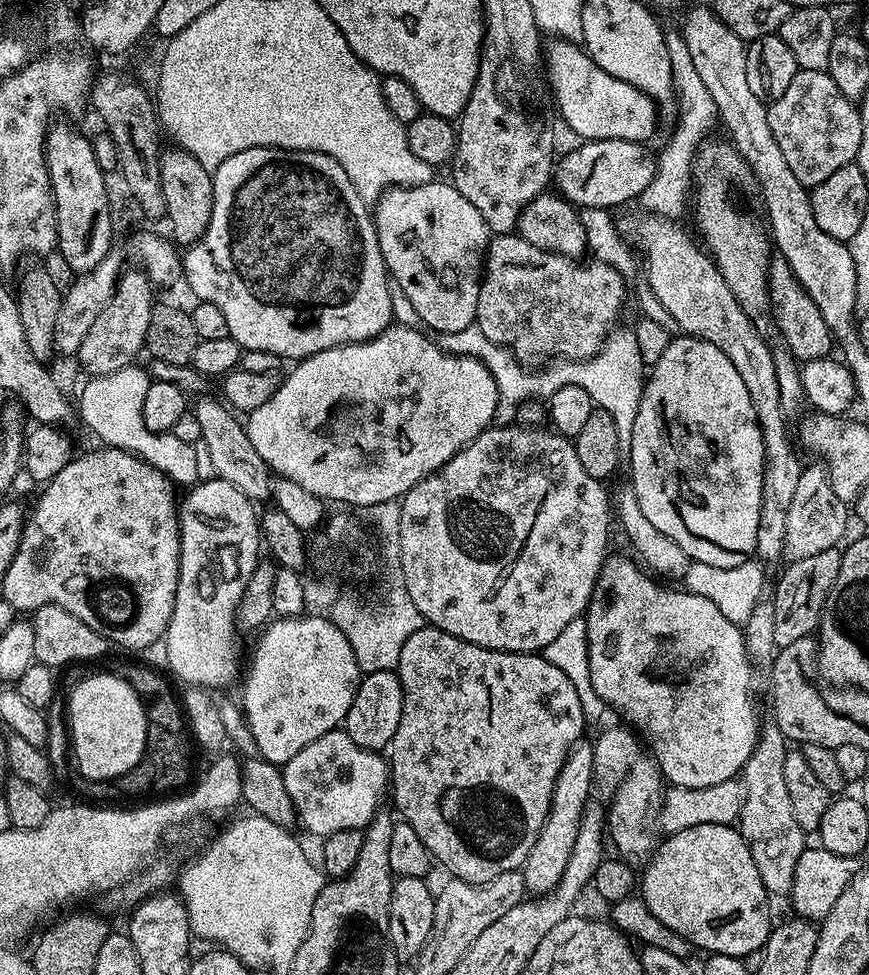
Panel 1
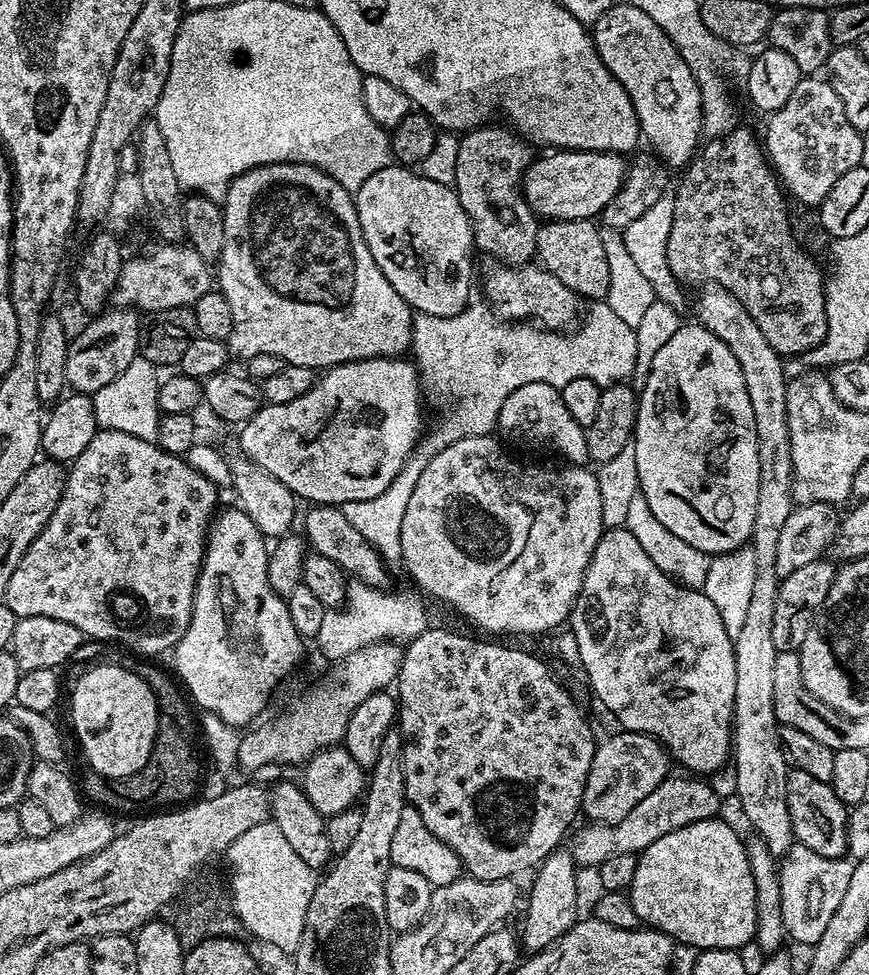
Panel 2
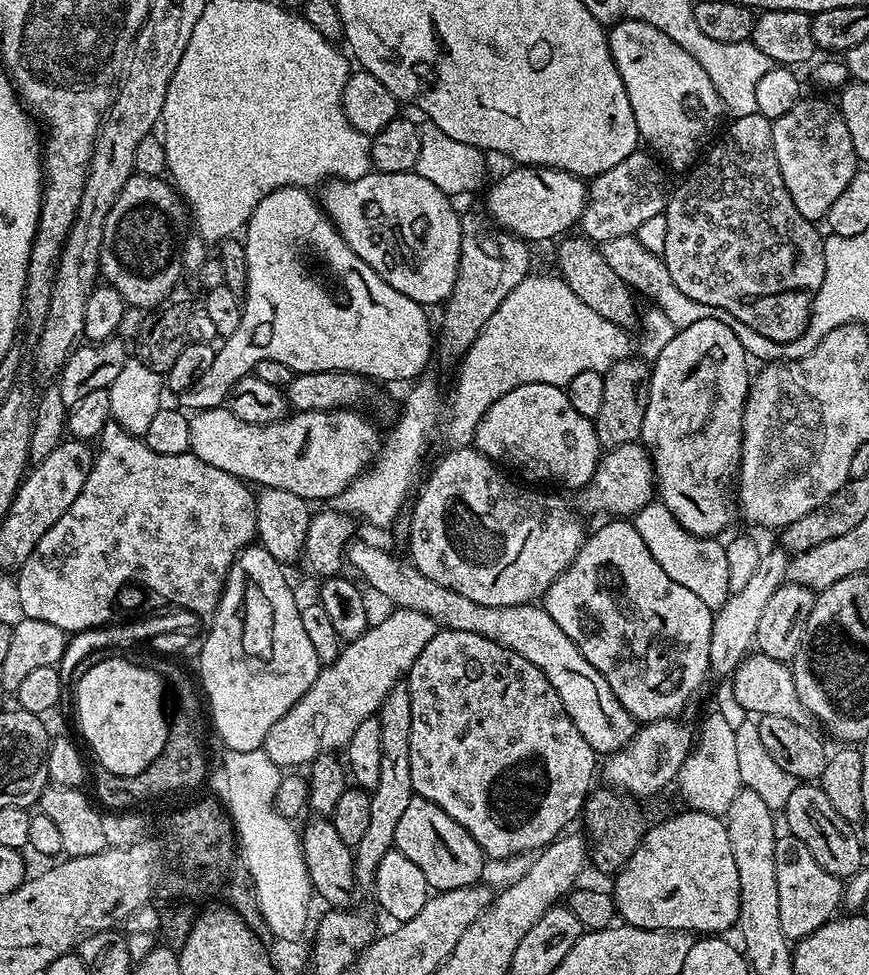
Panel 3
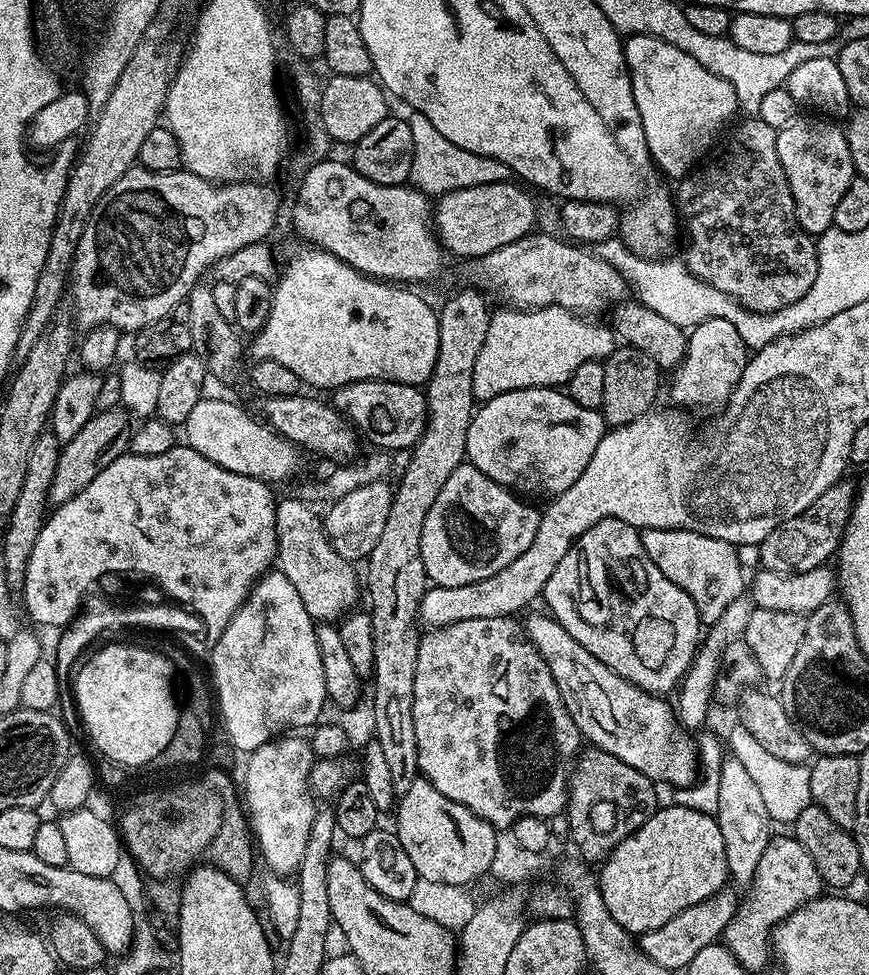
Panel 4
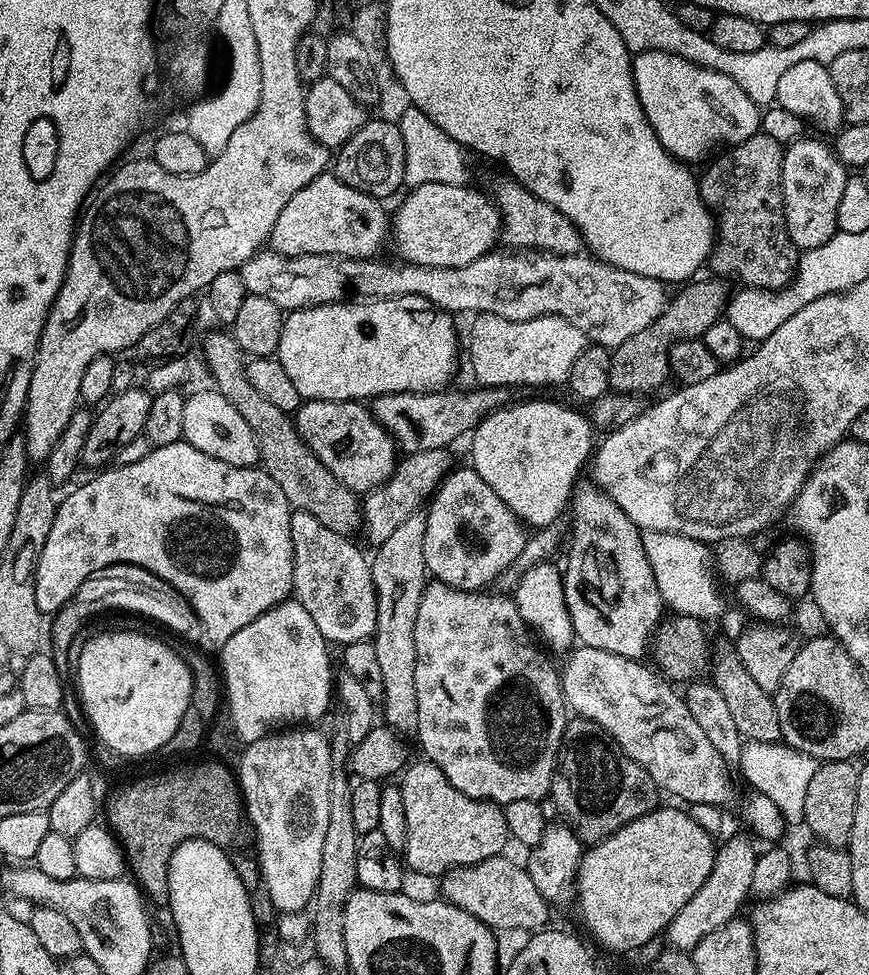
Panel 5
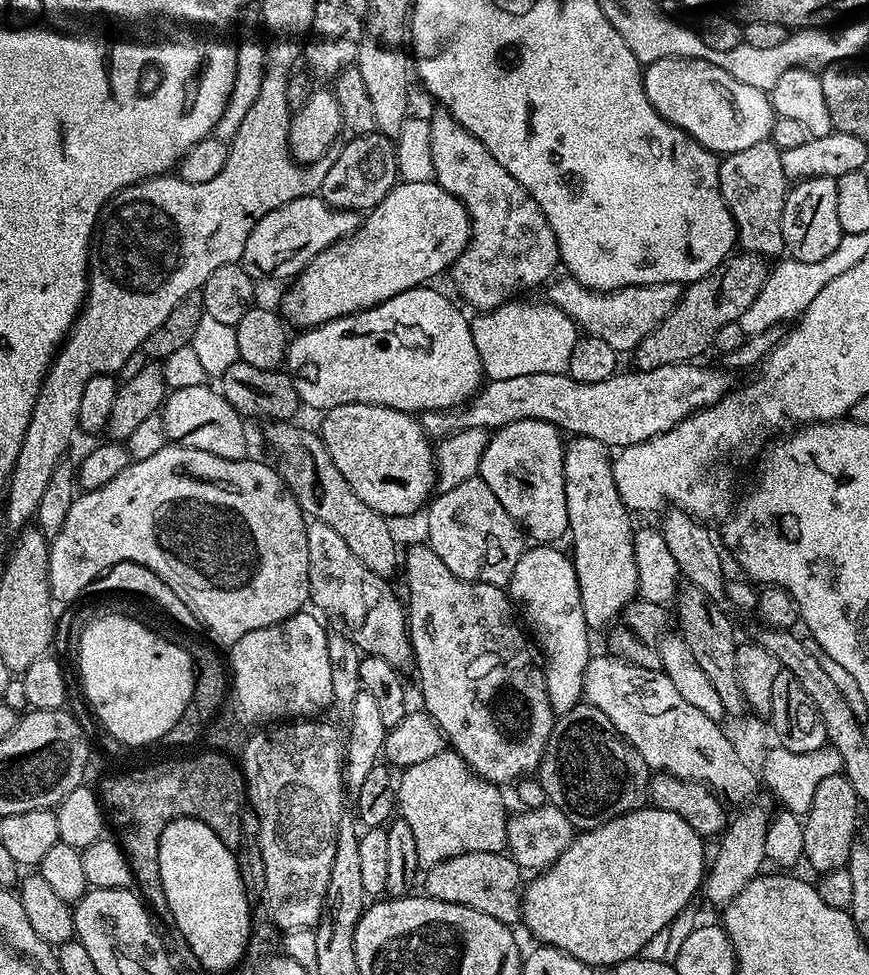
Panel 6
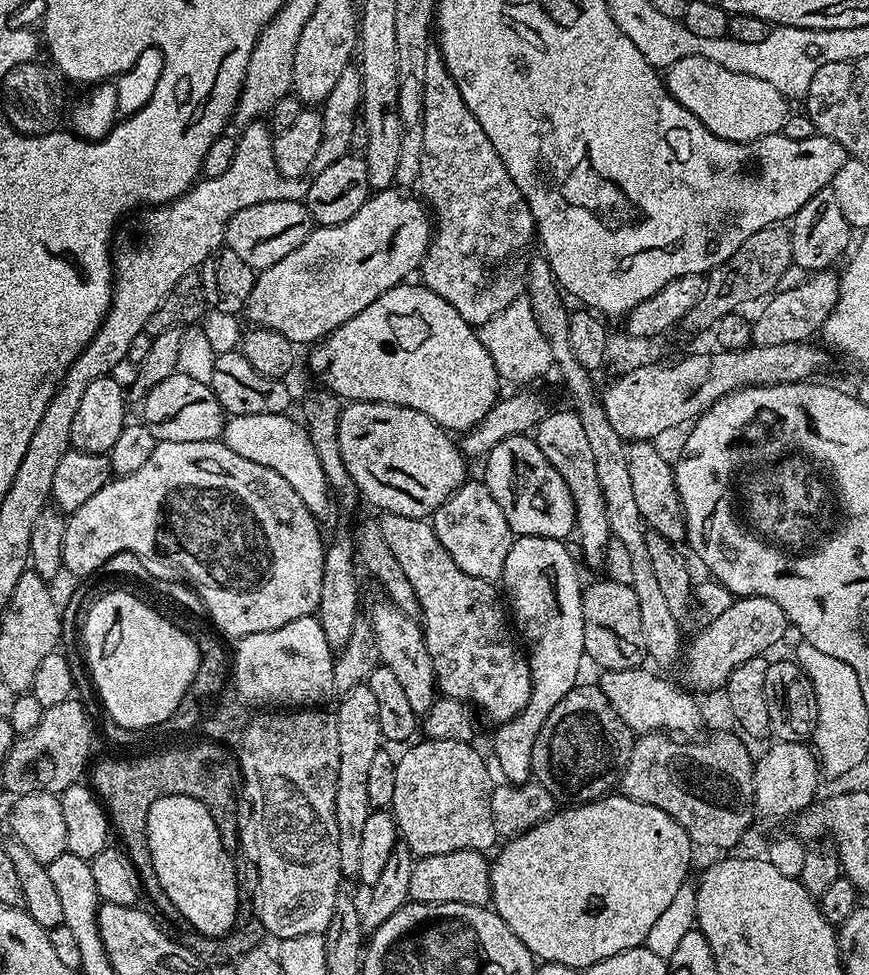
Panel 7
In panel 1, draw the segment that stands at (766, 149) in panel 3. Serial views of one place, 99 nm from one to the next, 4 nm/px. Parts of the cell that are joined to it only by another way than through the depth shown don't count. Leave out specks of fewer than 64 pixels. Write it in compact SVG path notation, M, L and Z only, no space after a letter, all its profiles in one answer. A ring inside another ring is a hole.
M783 257L773 259L768 275L770 316L783 338L783 345L790 349L792 356L806 363L829 357L834 350L832 332L823 321L822 312L814 305L814 300L806 294L805 288L798 282L797 276Z

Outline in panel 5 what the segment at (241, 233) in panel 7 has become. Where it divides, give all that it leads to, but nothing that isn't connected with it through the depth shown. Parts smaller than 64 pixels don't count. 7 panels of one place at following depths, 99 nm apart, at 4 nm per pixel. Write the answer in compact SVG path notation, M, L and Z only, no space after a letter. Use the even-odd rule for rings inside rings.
M326 171L286 202L278 222L274 222L271 251L279 256L330 254L355 260L375 257L390 236L390 212L380 204L383 203L377 197L346 186L346 182Z

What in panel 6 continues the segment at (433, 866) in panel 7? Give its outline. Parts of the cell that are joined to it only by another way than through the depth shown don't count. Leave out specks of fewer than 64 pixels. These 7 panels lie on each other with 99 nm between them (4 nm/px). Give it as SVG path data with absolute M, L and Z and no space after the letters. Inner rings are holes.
M475 852L474 854L458 854L454 858L446 858L434 867L427 869L424 875L423 891L434 900L450 902L458 906L470 906L470 910L478 910L482 914L490 914L490 918L498 918L498 922L509 926L515 925L522 916L522 870L504 852Z

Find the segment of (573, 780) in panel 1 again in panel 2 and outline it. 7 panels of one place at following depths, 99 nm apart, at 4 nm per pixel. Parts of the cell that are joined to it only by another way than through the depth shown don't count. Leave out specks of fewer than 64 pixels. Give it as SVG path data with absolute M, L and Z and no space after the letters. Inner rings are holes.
M561 846L544 859L535 869L533 886L526 892L528 897L528 917L524 920L524 938L522 934L522 944L529 953L535 954L543 952L544 949L553 947L560 936L566 934L575 926L578 913L576 913L576 872L578 865L572 858L571 851L567 847Z

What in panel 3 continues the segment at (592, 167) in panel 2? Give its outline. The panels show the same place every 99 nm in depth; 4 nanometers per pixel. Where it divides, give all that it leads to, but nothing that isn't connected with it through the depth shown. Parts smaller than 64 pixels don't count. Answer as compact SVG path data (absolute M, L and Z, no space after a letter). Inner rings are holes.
M512 166L489 190L486 212L497 229L510 232L522 240L555 241L571 233L579 225L586 201L588 189L579 176L557 168L542 168L537 171L532 166Z

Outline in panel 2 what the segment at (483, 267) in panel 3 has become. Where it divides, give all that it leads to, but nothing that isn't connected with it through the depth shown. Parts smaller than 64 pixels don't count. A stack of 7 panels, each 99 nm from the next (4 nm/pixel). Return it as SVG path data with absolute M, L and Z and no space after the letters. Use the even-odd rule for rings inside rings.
M492 127L473 128L459 137L454 187L458 202L462 202L462 210L468 215L475 247L488 256L501 256L501 261L519 266L535 257L540 233L538 217L525 202L522 191L524 171L532 165L534 152L529 141L515 131Z

